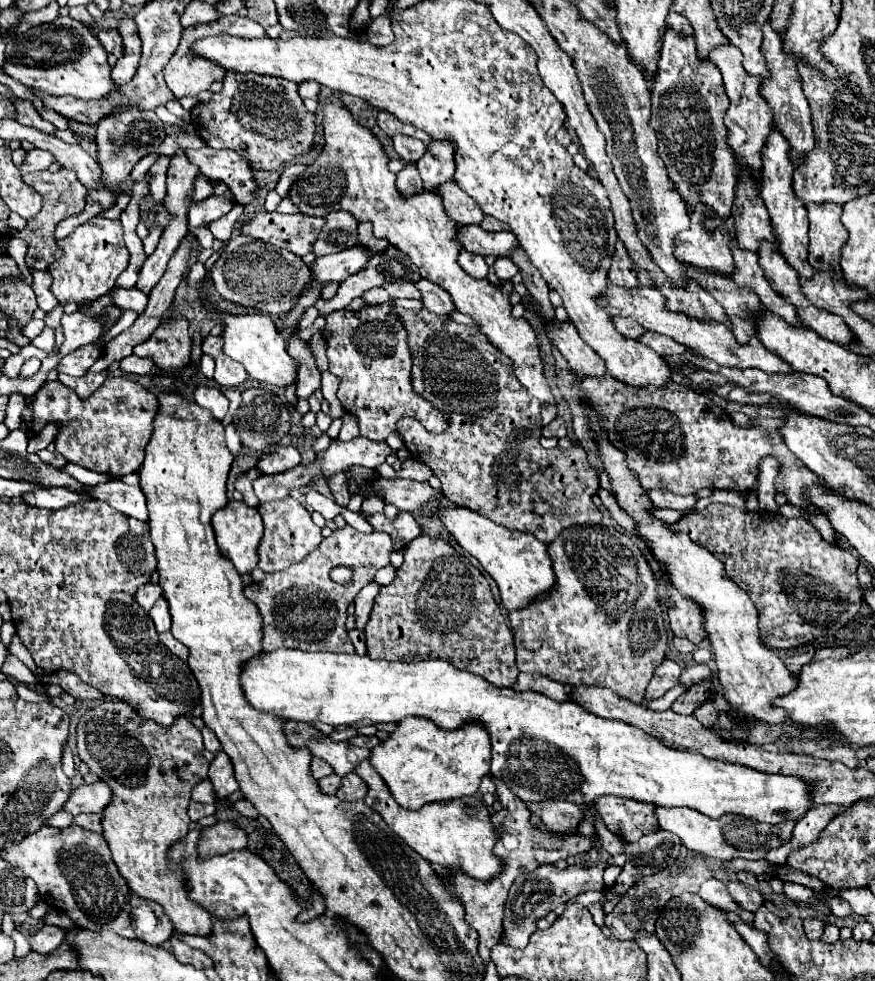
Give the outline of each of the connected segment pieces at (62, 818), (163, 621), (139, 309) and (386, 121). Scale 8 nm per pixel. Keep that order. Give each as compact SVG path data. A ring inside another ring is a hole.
M55 812L53 816L47 818L47 824L57 826L57 828L65 828L65 826L71 826L73 824L73 816L67 814L67 812Z
M161 596L155 606L149 610L149 616L157 628L157 632L167 632L171 630L171 614L169 614L169 604L165 602L165 598Z
M137 288L131 290L115 290L113 292L113 302L121 306L121 310L135 310L137 314L143 314L149 302L149 296Z
M379 112L377 116L377 126L387 134L387 136L393 136L393 134L405 134L405 136L413 136L413 138L419 138L421 142L429 144L431 142L431 136L425 134L423 130L415 128L415 126L409 126L409 124L403 124L399 118L393 118L393 114L389 112Z

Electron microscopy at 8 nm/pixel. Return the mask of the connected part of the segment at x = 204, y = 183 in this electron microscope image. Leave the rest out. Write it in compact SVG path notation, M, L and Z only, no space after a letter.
M199 174L197 180L195 180L193 200L197 202L197 200L203 200L203 198L207 198L207 196L211 196L211 184L209 184L209 180L207 180L203 174Z

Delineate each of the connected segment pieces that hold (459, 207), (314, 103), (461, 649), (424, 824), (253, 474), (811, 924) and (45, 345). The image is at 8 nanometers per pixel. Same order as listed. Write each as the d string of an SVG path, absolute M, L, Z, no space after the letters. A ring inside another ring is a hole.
M455 182L441 186L441 190L437 190L437 196L441 198L449 218L453 218L457 224L477 224L483 220L483 212L477 202L469 198Z
M301 82L299 84L299 96L309 112L315 114L319 106L319 84L317 82Z
M417 536L413 542L409 542L403 556L405 562L401 568L397 568L395 580L381 588L375 598L375 608L371 610L369 622L365 626L367 656L405 662L443 658L459 670L467 670L489 680L493 686L513 686L519 674L515 666L513 634L507 628L505 616L501 614L501 608L495 602L489 582L481 570L467 556L461 556L451 544L429 536Z
M369 758L355 768L355 774L361 776L369 786L365 804L377 810L387 826L397 832L399 838L403 838L425 860L435 862L443 868L459 868L477 880L489 880L501 872L501 862L493 854L497 834L493 830L493 824L489 822L489 808L481 798L465 796L455 798L453 802L431 802L421 810L405 810L403 806L397 806L397 802L391 798L389 788L373 768Z
M251 468L249 472L237 476L235 488L243 494L243 502L245 502L245 504L257 506L257 498L255 498L255 494L253 494L253 486L251 486L251 484L253 484L255 478L259 478L259 476L261 476L261 470L257 470L257 468Z
M805 918L803 920L803 928L809 934L809 938L821 938L823 928L825 928L825 922L819 920L819 918Z
M45 328L35 340L31 340L33 346L37 346L39 350L44 350L45 352L51 353L53 351L53 330L51 328Z

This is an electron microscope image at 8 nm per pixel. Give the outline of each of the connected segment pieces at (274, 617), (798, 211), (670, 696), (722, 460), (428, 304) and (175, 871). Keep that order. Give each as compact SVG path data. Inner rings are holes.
M351 526L335 530L323 538L321 546L301 562L285 568L283 572L265 574L261 582L245 586L245 596L259 608L263 618L263 650L273 652L277 648L299 648L307 652L345 652L355 654L355 648L347 636L345 620L347 606L359 594L359 590L375 578L375 572L389 564L393 542L389 534L373 532L361 534ZM335 566L349 566L353 578L347 584L331 580Z
M771 130L765 148L761 152L761 198L767 206L769 218L771 218L771 228L775 238L779 240L779 248L787 262L797 270L799 276L809 278L813 274L813 268L807 262L807 228L809 228L809 218L807 218L807 208L793 198L793 164L789 162L789 142L777 134L777 130Z
M677 684L677 686L671 688L667 694L663 694L661 698L657 698L657 700L653 700L653 702L649 702L647 706L653 708L653 710L667 710L667 708L671 708L671 704L673 704L683 692L687 692L687 690L689 690L687 684Z
M605 372L603 378L583 378L581 388L605 414L609 440L627 454L627 464L637 472L645 490L661 488L679 496L695 494L701 488L745 492L757 486L757 464L771 454L783 464L775 480L777 492L785 492L787 500L795 506L817 510L801 496L807 484L817 482L817 474L787 450L777 432L783 424L779 418L755 418L751 430L735 428L731 416L705 394L675 382L667 382L659 388L635 388L617 382L617 378ZM767 434L771 434L771 438Z
M419 280L415 284L423 296L423 306L427 310L431 310L437 316L451 316L457 308L453 306L453 300L449 298L449 294L445 290L441 290L437 284L429 282L429 280Z
M105 700L91 710L87 710L79 724L77 724L77 752L81 762L89 766L89 772L95 774L99 780L103 780L111 790L113 798L109 806L101 812L101 824L103 824L103 838L109 844L109 850L113 854L113 862L119 868L119 874L127 880L129 888L163 906L165 914L173 922L173 926L185 934L209 934L211 930L211 916L203 906L197 906L189 898L189 886L185 878L185 870L181 864L173 864L169 860L169 850L179 842L179 838L185 838L189 832L189 796L191 790L201 778L207 776L209 762L201 756L203 750L203 738L201 730L195 728L185 716L175 721L175 726L163 728L155 724L153 720L141 720L133 708L129 708L125 702L119 700Z

